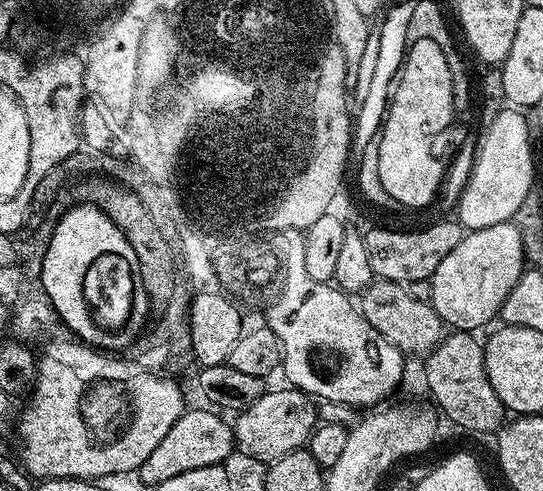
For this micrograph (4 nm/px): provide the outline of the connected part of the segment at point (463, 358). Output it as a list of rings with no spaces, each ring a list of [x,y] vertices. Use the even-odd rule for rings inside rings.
[[[452,330],[431,353],[426,356],[424,380],[436,399],[435,407],[448,420],[453,420],[468,432],[491,432],[496,434],[506,424],[506,409],[495,393],[487,377],[484,361],[484,344],[476,341],[471,331]]]

